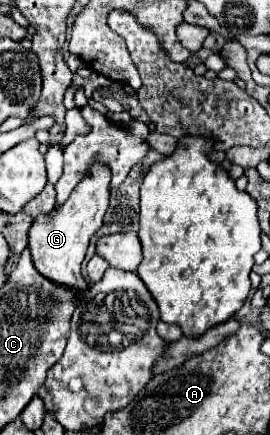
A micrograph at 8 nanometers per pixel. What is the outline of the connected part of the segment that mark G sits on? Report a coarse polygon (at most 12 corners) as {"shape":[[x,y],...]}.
{"shape":[[91,164],[65,204],[33,220],[43,276],[87,288],[91,236],[109,208],[111,170]]}

